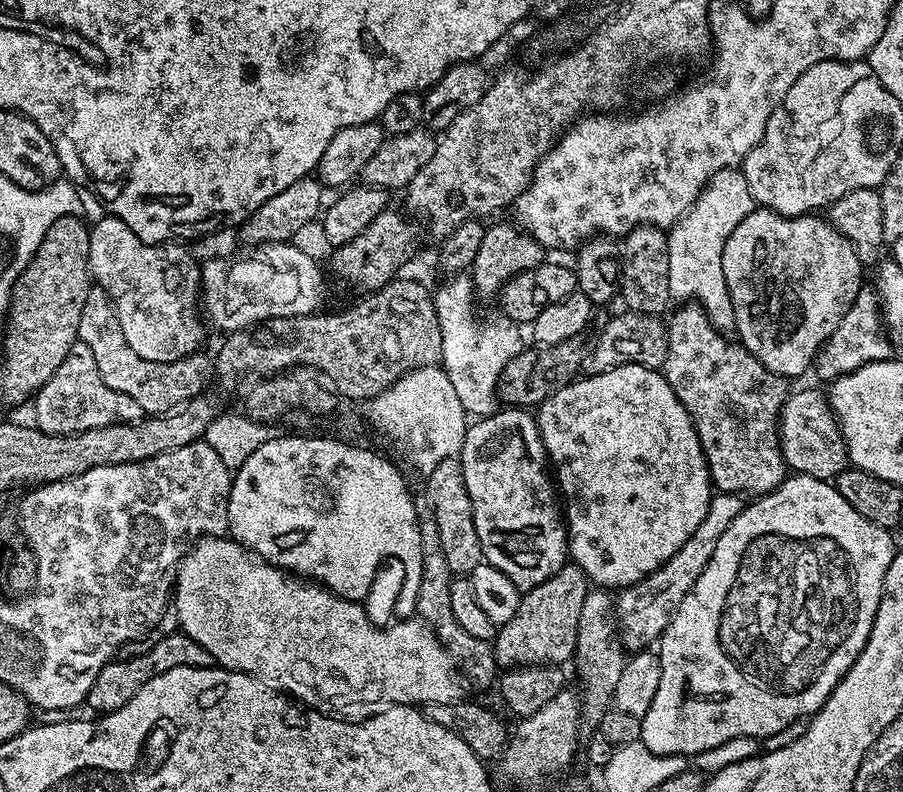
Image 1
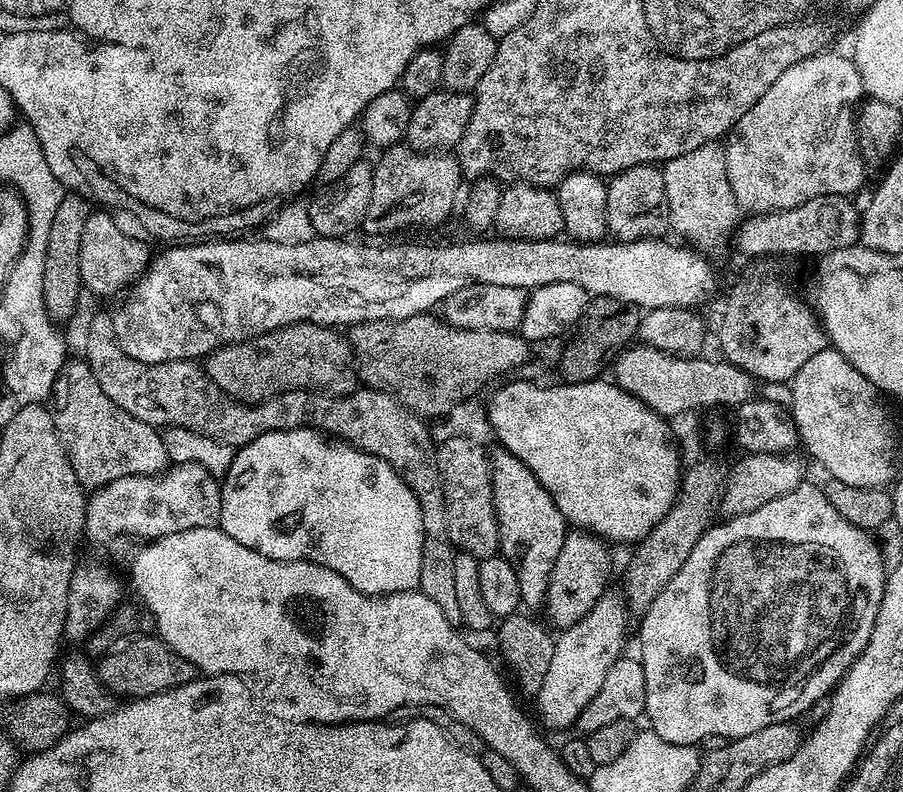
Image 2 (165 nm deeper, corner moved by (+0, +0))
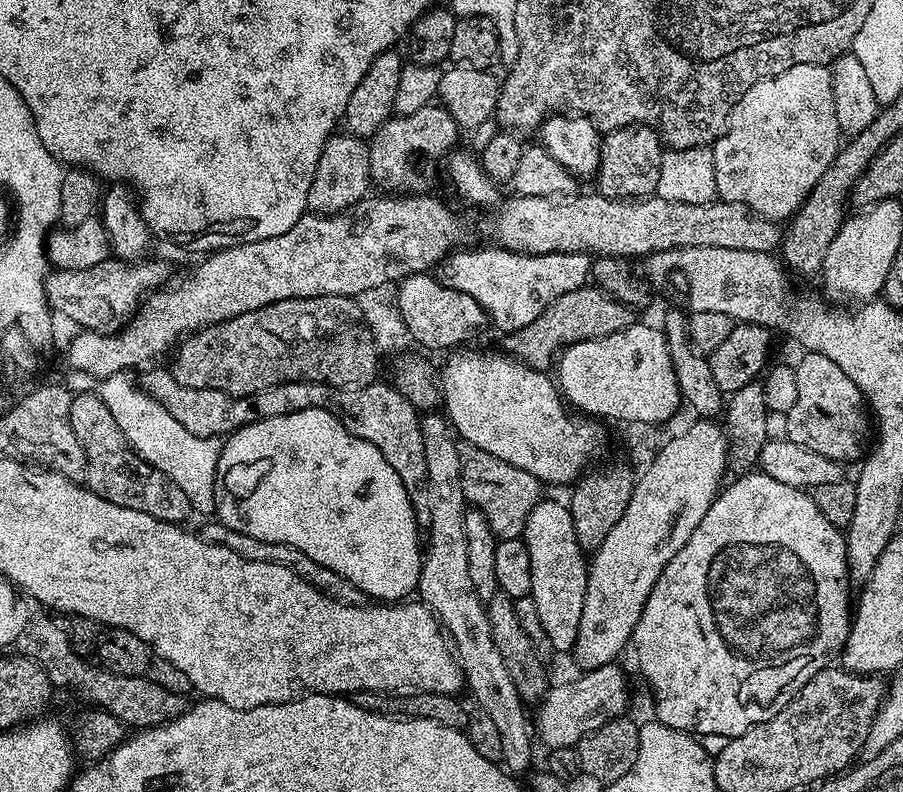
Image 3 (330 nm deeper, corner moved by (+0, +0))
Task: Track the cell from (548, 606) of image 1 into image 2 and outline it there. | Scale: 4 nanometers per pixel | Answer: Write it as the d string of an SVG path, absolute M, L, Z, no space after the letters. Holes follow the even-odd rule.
M565 531L562 550L558 550L558 558L554 558L554 570L550 570L548 593L543 602L543 607L548 608L553 629L563 630L574 626L574 622L590 614L594 602L604 595L609 587L608 575L612 572L612 556L607 547L609 545L594 532Z

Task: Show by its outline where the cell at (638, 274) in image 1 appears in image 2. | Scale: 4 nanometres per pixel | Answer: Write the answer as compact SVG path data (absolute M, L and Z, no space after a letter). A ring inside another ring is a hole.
M639 164L616 173L607 181L606 218L608 232L617 241L634 242L645 238L660 238L669 231L668 199L664 173L656 164Z

